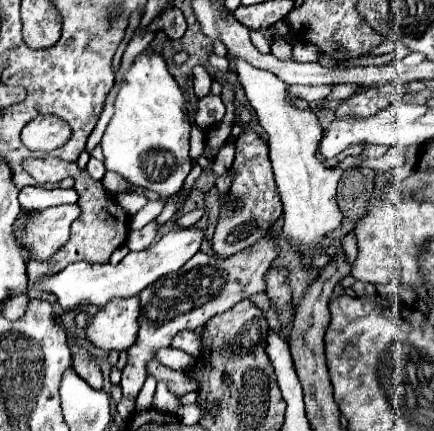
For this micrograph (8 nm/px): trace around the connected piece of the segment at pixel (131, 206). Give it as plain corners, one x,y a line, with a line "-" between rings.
126,192
126,194
118,194
116,196
116,202
120,204
120,208
124,208
130,216
134,216
148,200
140,194
134,194
134,192

